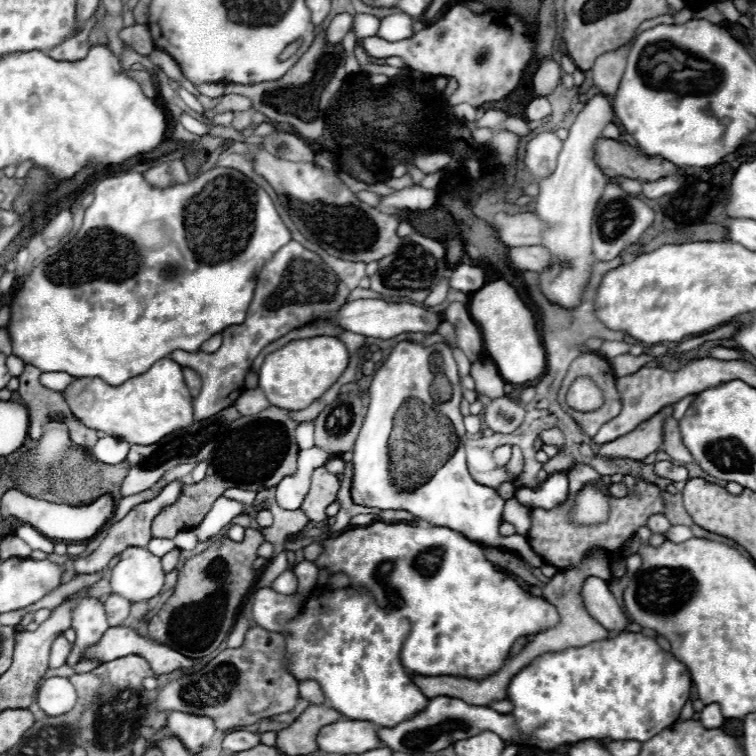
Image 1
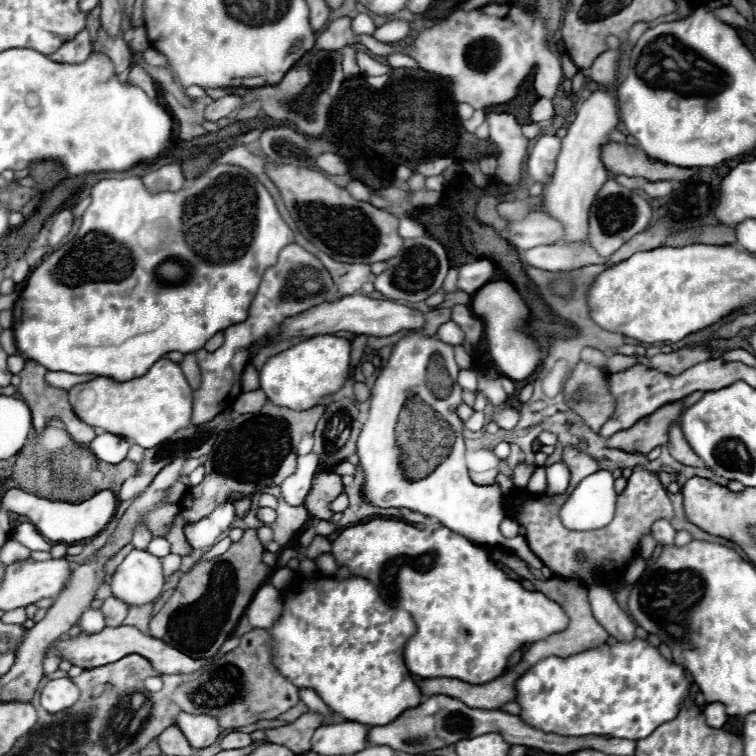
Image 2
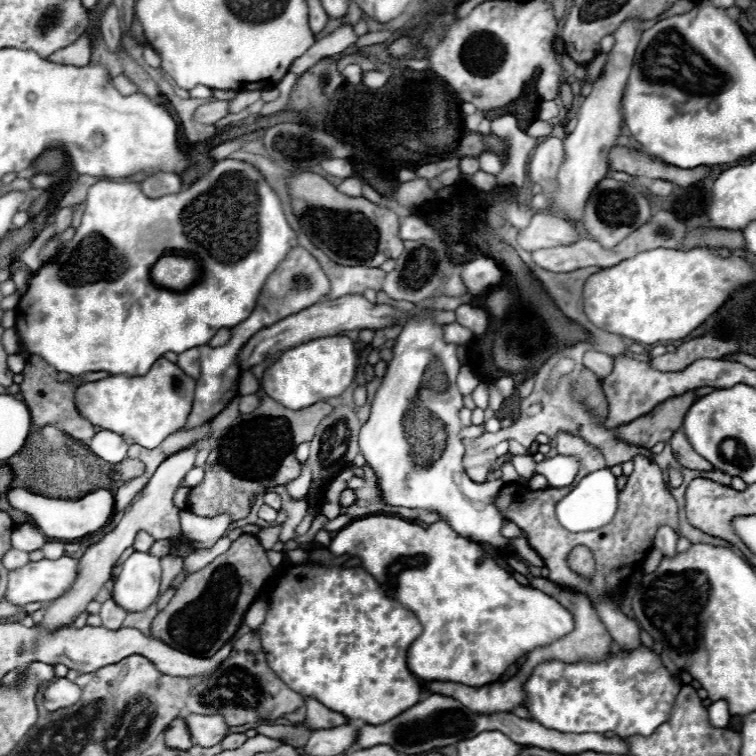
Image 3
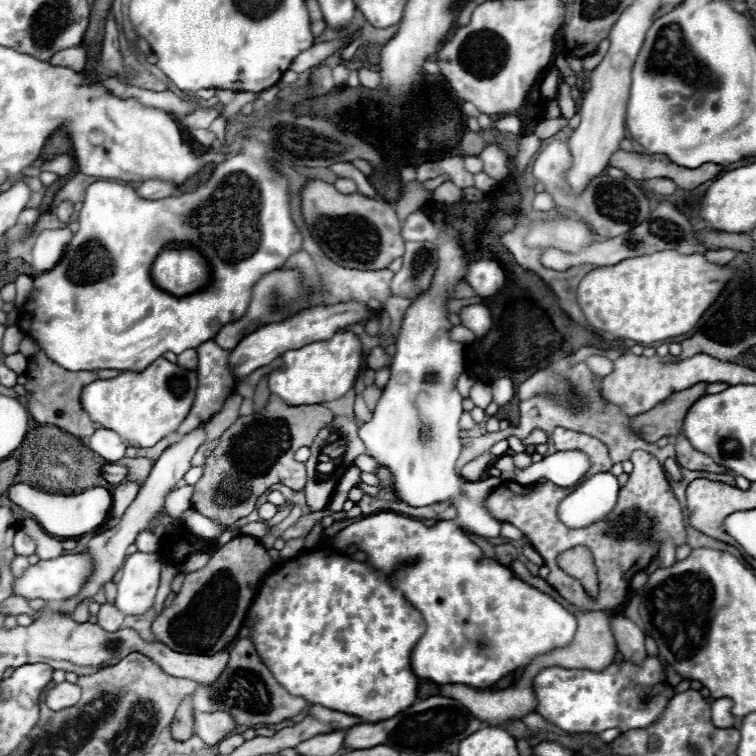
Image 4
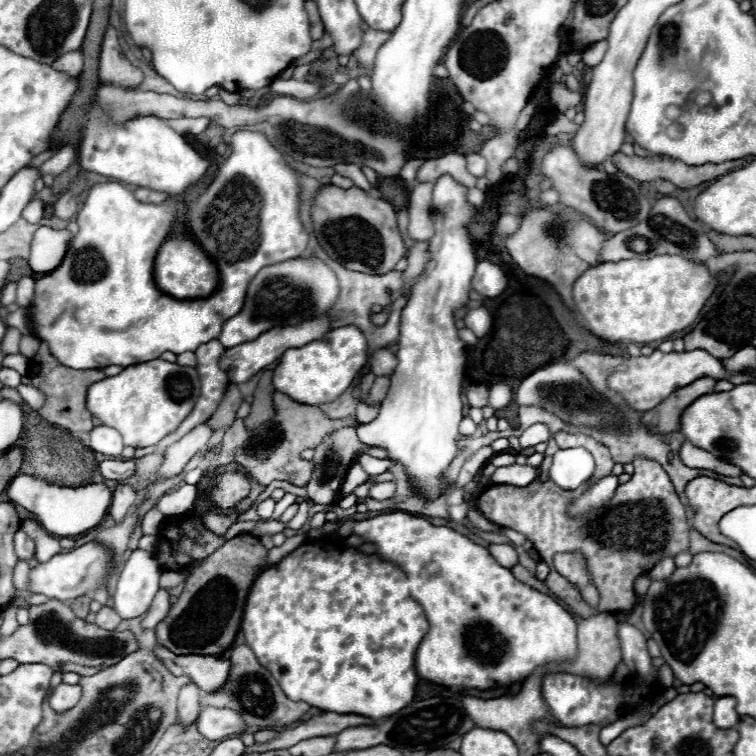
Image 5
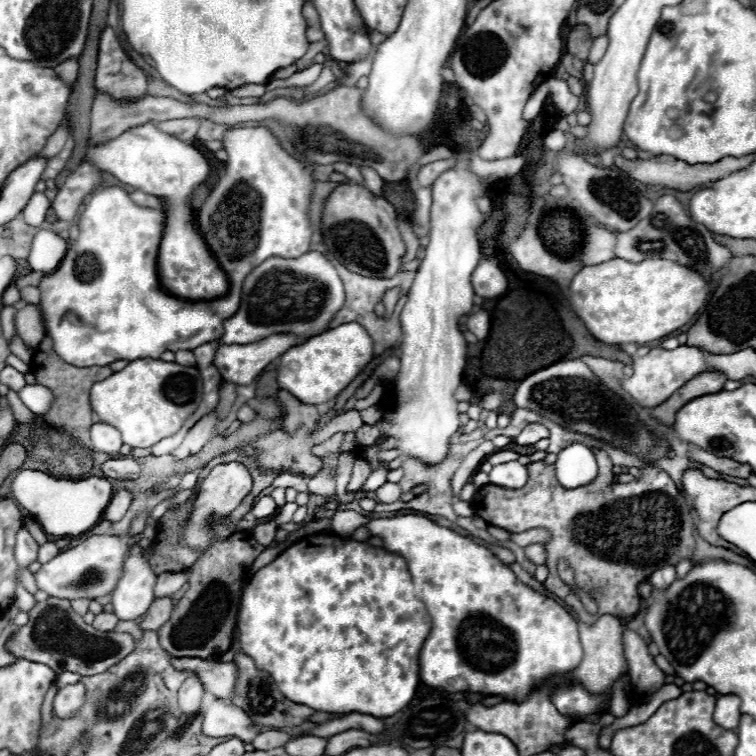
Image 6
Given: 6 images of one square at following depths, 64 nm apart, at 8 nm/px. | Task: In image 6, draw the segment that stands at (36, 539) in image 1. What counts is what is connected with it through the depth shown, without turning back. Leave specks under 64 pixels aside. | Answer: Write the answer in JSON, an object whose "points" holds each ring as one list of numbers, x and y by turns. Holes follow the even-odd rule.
{"points":[[20,530,16,534,16,562,18,566,28,566,36,560,36,554,38,554,38,544,36,540,30,536,28,530]]}

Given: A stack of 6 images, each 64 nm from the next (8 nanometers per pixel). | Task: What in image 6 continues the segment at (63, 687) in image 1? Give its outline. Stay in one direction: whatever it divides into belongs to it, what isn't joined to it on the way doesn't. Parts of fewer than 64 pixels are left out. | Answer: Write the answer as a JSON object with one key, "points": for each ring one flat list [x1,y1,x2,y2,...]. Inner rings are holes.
{"points":[[78,682,78,684,68,684,64,688,60,688,54,696,54,712,58,718,68,718,72,716,84,702,84,684]]}

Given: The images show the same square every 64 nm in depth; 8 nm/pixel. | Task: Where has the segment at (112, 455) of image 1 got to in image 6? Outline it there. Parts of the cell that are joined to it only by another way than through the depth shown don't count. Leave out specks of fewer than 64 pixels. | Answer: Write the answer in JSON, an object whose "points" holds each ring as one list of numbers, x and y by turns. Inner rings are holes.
{"points":[[96,422,90,428,90,440,98,452,106,452,106,454,114,454,122,448,120,432,114,426,108,426,104,422]]}

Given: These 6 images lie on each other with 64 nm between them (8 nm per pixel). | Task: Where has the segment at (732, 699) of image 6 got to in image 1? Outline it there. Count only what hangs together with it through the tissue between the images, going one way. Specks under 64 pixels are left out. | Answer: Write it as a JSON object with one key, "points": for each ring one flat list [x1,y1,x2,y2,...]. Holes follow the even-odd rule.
{"points":[[708,704,702,708,700,712,700,722,704,728,720,728,724,724,724,716,720,712,720,706,718,704]]}

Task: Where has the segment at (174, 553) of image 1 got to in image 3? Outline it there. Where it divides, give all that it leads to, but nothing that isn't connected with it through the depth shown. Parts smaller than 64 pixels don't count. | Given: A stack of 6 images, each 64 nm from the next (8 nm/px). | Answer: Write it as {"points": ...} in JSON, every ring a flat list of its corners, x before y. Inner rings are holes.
{"points":[[168,554,166,558,162,558,162,582,160,582,160,594,164,594,170,588,170,582,176,578,176,574,182,570,184,560,176,558,172,554]]}

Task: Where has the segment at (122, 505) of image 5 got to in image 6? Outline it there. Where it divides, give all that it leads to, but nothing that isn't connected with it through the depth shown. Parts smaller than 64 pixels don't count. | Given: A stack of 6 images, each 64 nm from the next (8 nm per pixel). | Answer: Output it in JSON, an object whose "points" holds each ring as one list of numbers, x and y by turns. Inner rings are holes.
{"points":[[124,488,116,490,114,496,112,496,112,500,110,500,110,504,106,506,102,518,104,518,104,520,112,520,112,522,122,520,124,514,128,512,130,504,132,504,132,498,134,498,132,492,128,492,128,490,124,490]]}

